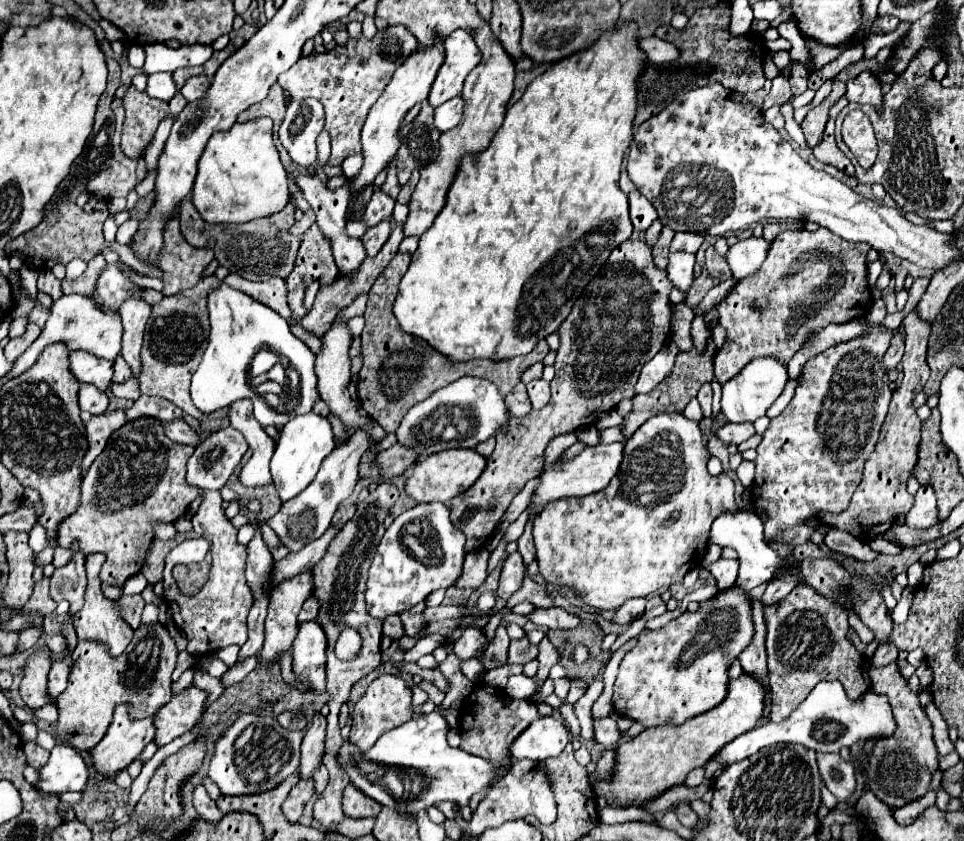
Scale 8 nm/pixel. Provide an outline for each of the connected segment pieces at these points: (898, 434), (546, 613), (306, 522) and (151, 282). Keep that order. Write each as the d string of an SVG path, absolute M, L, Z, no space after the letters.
M909 312L903 318L903 326L907 332L905 338L905 354L901 360L903 366L903 380L899 388L893 392L891 404L889 404L889 414L883 422L879 442L875 446L875 452L865 464L863 472L863 482L857 486L851 506L843 514L823 514L819 516L821 522L851 532L855 538L869 542L879 534L885 534L893 524L895 518L901 514L907 514L913 506L913 496L907 492L907 478L917 462L917 446L921 440L921 420L915 414L913 408L913 398L917 392L923 390L927 378L929 378L929 366L927 366L927 344L929 344L929 334L931 328L927 322L919 320L915 312Z
M537 608L531 616L529 616L531 622L535 622L537 626L547 626L547 628L565 628L565 630L571 630L571 628L577 628L581 624L581 618L577 614L571 614L567 612L565 608Z
M357 430L347 440L347 444L337 446L335 452L331 452L323 460L315 480L301 494L297 494L295 498L283 502L281 510L273 518L267 520L267 524L277 532L277 536L281 538L283 546L287 546L289 552L299 552L311 540L317 540L317 538L321 538L325 534L337 506L351 496L351 492L353 492L353 488L355 488L355 484L359 480L359 460L361 460L361 456L367 452L367 448L371 444L373 444L371 434L365 432L365 430Z
M131 269L131 276L129 276L135 284L148 289L161 291L163 289L163 282L160 278L152 278L148 276L140 276L133 269Z

